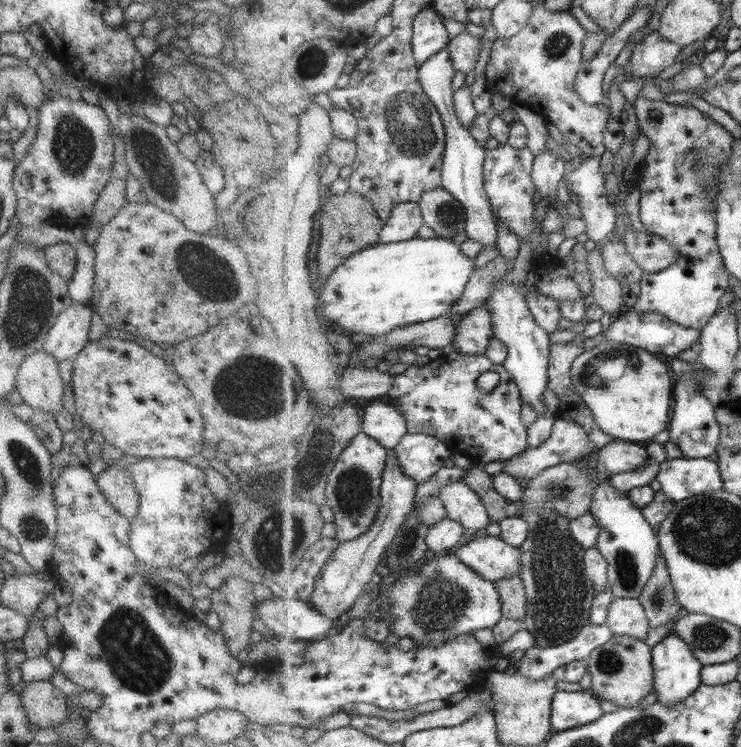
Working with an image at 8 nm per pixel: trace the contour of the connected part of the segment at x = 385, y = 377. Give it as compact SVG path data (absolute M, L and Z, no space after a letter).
M345 365L339 378L341 394L347 399L385 400L395 383L395 375L378 371L377 368L365 369L363 366Z

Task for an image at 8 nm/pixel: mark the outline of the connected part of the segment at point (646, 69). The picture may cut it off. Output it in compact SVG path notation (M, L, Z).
M659 31L647 35L631 54L631 72L633 79L657 76L665 68L673 66L681 47L665 39Z

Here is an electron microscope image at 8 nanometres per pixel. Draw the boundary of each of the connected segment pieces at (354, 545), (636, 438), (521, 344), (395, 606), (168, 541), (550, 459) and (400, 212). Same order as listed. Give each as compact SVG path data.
M390 450L388 466L383 475L381 490L383 508L379 511L375 523L361 537L341 543L335 549L311 597L311 604L323 616L333 619L339 618L341 614L351 610L355 606L357 598L371 586L369 582L377 574L376 568L381 563L383 555L386 554L387 548L399 534L399 528L407 522L411 510L415 510L417 490L418 485L399 467L398 458L394 450Z
M605 341L575 359L572 378L604 434L616 440L645 445L645 438L667 430L669 414L673 414L675 384L667 364L651 351Z
M499 279L493 283L493 293L487 299L487 308L493 316L495 339L501 340L509 348L509 356L504 362L517 385L521 387L521 400L535 407L540 416L546 416L548 409L543 404L543 392L549 388L550 350L552 347L549 331L537 324L529 304L523 294L513 286L511 280Z
M430 555L429 560L416 570L410 572L405 578L393 583L388 592L389 614L395 616L395 623L391 632L401 638L410 638L416 646L431 646L431 644L443 644L451 638L457 638L461 634L471 634L477 630L492 629L502 620L502 600L497 585L489 582L481 575L466 566L456 555Z
M141 458L133 464L122 465L138 493L137 514L130 519L129 546L134 558L150 568L178 569L189 558L203 556L206 553L217 554L223 550L235 532L235 524L230 520L227 502L218 502L206 486L201 468L191 466L177 458Z
M558 415L556 419L552 436L542 446L530 448L528 451L519 454L510 460L506 461L505 473L514 476L515 479L522 478L531 481L537 475L546 469L558 466L559 464L570 463L585 458L589 455L595 455L596 447L591 438L586 434L586 431L573 423L572 420L561 418Z
M420 203L399 204L394 209L391 218L385 222L379 234L379 241L389 244L418 238L421 227L425 224L425 216L423 216Z

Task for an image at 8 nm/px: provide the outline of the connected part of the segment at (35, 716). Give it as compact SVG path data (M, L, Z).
M47 679L26 681L18 694L28 722L39 728L54 728L65 721L67 697Z

